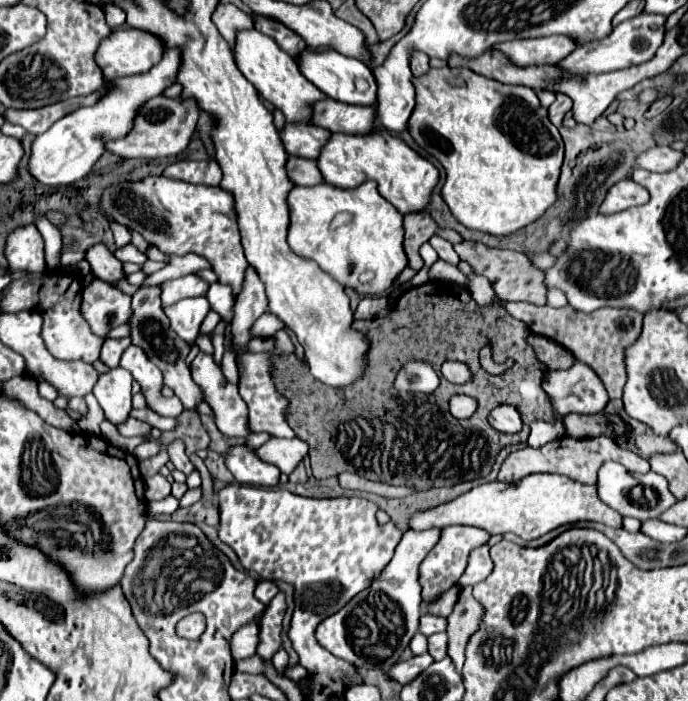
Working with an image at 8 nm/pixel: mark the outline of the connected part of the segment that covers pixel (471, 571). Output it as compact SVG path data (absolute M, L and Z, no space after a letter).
M485 544L485 546L477 548L477 554L469 556L467 570L459 578L459 586L475 586L477 582L485 580L485 576L489 576L489 572L491 572L491 558L489 558L489 546Z

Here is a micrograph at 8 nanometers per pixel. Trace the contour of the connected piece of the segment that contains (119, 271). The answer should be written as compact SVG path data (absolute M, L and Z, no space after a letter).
M93 244L91 248L87 248L85 252L85 260L89 262L91 266L91 272L105 280L105 282L115 282L115 280L121 280L125 278L123 274L123 266L121 262L113 256L113 252L105 246L105 244Z

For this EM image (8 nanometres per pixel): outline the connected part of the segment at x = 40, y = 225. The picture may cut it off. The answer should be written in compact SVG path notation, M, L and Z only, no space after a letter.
M37 216L37 230L41 232L45 240L45 258L47 258L47 270L59 270L61 266L61 232L45 218Z

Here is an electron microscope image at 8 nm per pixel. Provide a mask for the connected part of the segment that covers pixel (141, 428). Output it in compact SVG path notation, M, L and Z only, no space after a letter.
M129 418L125 424L119 426L119 432L123 436L149 436L151 434L151 428L153 426L147 424L147 422L141 422L137 418Z

